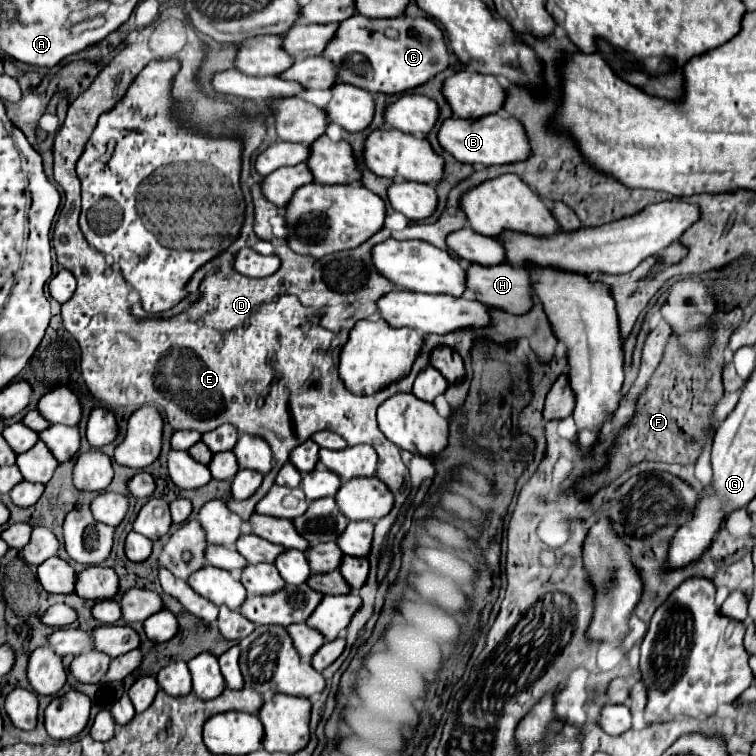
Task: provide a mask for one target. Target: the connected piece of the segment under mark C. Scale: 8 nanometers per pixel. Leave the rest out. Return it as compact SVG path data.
M352 15L338 25L338 31L328 41L322 55L334 63L342 83L362 87L370 93L404 93L448 67L444 33L428 17L370 19Z

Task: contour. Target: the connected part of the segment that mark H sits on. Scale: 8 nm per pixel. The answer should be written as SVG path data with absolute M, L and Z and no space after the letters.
M468 263L466 267L466 290L462 297L468 301L482 301L490 307L500 307L508 313L526 313L532 307L532 287L526 277L524 267L514 267L510 263L500 265L480 265L480 263Z

